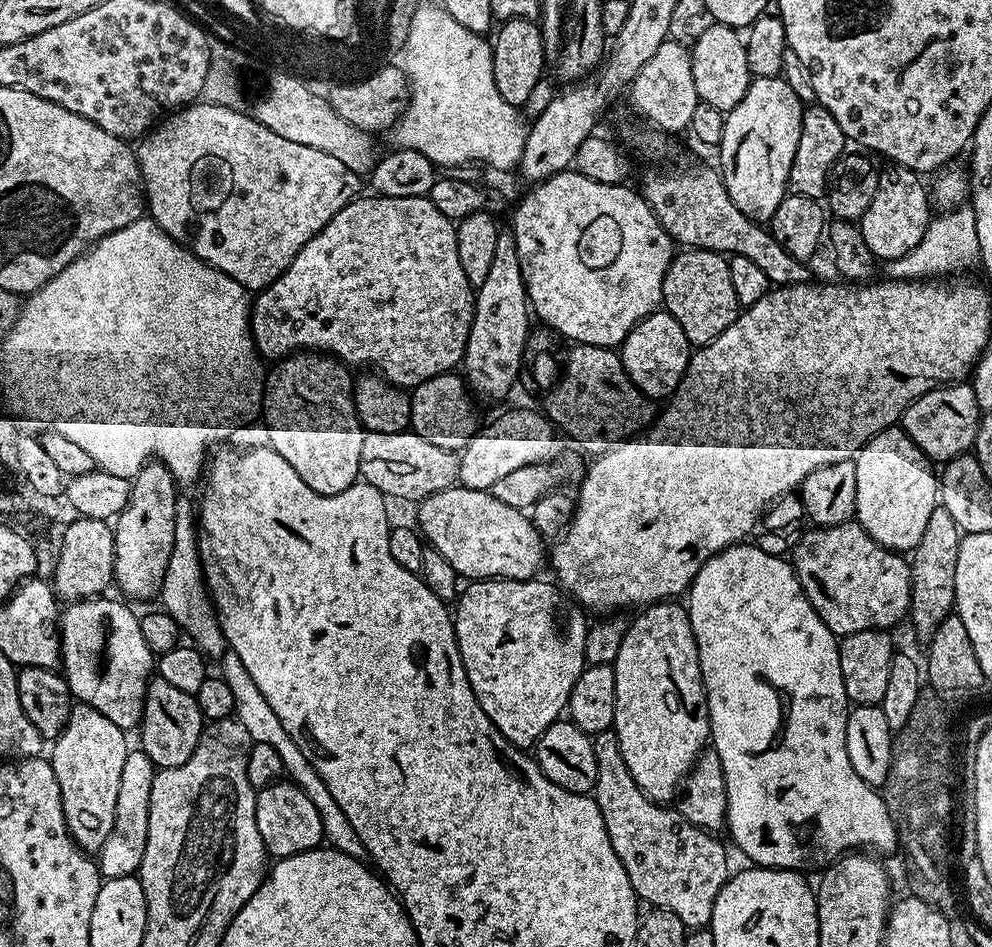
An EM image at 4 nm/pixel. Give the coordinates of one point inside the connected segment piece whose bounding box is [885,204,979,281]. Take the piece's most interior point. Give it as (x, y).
(950, 244)

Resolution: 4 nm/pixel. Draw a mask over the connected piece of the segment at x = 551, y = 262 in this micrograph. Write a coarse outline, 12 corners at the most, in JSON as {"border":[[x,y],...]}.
{"border":[[573,169],[510,227],[529,305],[619,347],[676,246],[643,195]]}

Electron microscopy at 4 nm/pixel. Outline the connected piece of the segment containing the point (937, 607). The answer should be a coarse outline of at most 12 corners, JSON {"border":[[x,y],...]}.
{"border":[[944,507],[911,553],[907,619],[923,638],[955,609],[962,531]]}

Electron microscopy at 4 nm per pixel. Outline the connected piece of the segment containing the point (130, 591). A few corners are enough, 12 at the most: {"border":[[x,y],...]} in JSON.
{"border":[[157,460],[113,523],[113,579],[161,593],[178,533],[178,482]]}

